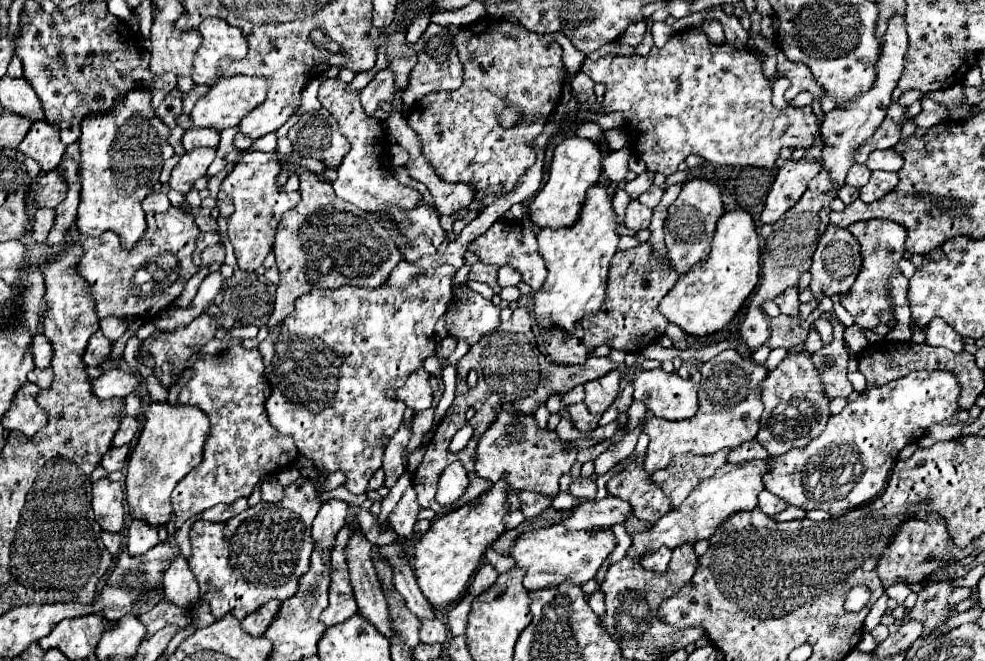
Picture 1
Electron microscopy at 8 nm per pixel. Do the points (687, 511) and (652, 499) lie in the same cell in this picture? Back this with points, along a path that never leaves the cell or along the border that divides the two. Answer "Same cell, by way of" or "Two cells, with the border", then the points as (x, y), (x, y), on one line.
Two cells, with the border (650, 526), (657, 523), (663, 515), (672, 511), (672, 508)

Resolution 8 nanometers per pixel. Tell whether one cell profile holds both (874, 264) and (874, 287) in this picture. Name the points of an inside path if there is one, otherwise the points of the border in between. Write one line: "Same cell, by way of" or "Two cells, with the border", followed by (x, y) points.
Same cell, by way of (879, 276)

